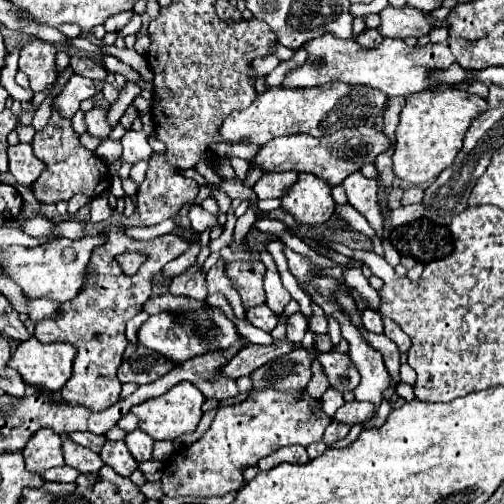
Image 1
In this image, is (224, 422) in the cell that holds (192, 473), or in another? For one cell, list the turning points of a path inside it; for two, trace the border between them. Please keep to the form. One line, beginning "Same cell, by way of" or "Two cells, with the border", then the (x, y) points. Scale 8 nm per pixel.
Same cell, by way of (210, 456)

